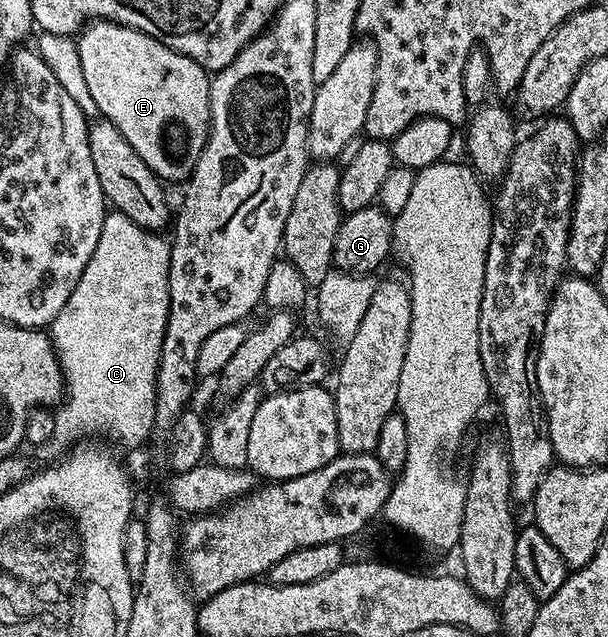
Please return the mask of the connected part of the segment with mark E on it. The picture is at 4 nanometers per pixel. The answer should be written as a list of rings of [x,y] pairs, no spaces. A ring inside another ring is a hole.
[[[93,20],[79,34],[78,44],[82,71],[86,74],[86,83],[94,98],[97,114],[118,127],[126,143],[138,151],[146,167],[150,167],[150,171],[154,171],[161,182],[187,182],[206,147],[212,126],[209,70],[142,30],[116,25],[112,21]]]

